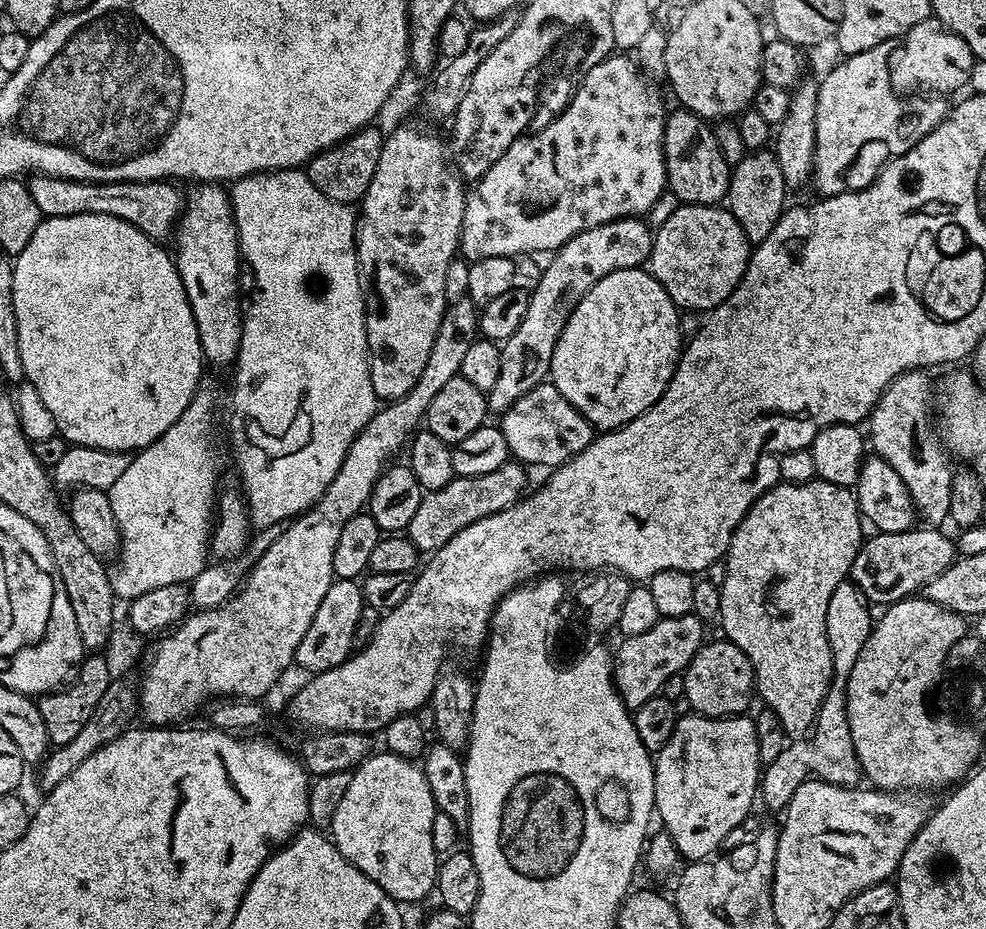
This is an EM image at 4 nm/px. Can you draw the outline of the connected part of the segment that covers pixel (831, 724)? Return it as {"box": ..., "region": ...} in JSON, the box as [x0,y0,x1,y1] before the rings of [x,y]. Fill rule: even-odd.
{"box":[758,580,874,811],"region":[[[851,580],[838,584],[830,596],[826,608],[826,636],[832,654],[832,680],[827,696],[816,712],[816,720],[809,733],[808,740],[794,740],[776,756],[776,760],[765,765],[761,773],[758,789],[761,803],[770,810],[783,811],[788,807],[790,798],[796,793],[798,786],[809,776],[815,776],[828,784],[844,787],[857,787],[863,779],[863,772],[854,750],[854,742],[850,733],[848,716],[848,682],[850,672],[854,668],[858,654],[865,645],[866,638],[872,633],[874,623],[870,616],[867,598]]]}

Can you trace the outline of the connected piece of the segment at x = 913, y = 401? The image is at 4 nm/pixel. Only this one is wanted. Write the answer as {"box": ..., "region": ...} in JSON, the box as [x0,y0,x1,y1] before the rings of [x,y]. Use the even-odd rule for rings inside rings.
{"box":[866,370,954,526],"region":[[[917,370],[914,372],[903,372],[892,385],[880,394],[880,401],[872,407],[872,414],[868,417],[866,421],[866,436],[870,441],[870,448],[875,455],[882,457],[886,462],[890,462],[890,466],[896,473],[898,473],[898,478],[902,478],[902,482],[906,486],[906,490],[910,490],[910,498],[914,502],[916,507],[916,515],[925,525],[928,526],[940,526],[944,523],[943,520],[947,521],[950,517],[950,494],[952,493],[952,474],[954,471],[953,465],[948,465],[948,460],[950,461],[949,453],[946,451],[943,443],[938,439],[937,429],[934,427],[934,412],[930,407],[930,393],[934,388],[934,380],[932,380],[927,371]]]}

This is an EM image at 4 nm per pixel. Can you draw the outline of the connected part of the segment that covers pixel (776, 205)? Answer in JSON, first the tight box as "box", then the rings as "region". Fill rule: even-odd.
{"box":[726,150,790,245],"region":[[[752,150],[731,169],[732,177],[728,183],[726,207],[738,218],[738,226],[746,234],[749,245],[760,244],[774,230],[778,218],[784,213],[786,201],[790,195],[787,182],[782,178],[782,166],[772,150]]]}

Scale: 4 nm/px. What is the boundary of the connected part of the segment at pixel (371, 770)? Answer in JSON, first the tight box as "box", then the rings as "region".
{"box":[330,750,438,902],"region":[[[380,750],[369,756],[368,759],[362,761],[352,772],[350,786],[346,786],[346,794],[342,794],[342,802],[338,805],[338,810],[332,819],[330,839],[332,843],[335,844],[336,849],[339,850],[351,864],[358,866],[358,870],[362,870],[362,874],[366,874],[366,878],[378,882],[378,886],[382,886],[382,890],[386,890],[386,894],[390,894],[397,902],[405,902],[404,900],[420,900],[423,896],[429,895],[431,897],[436,887],[438,854],[434,850],[434,834],[432,833],[436,814],[434,794],[430,794],[430,786],[424,777],[423,767],[421,767],[419,763],[413,762],[409,757],[395,756],[392,752]]]}

